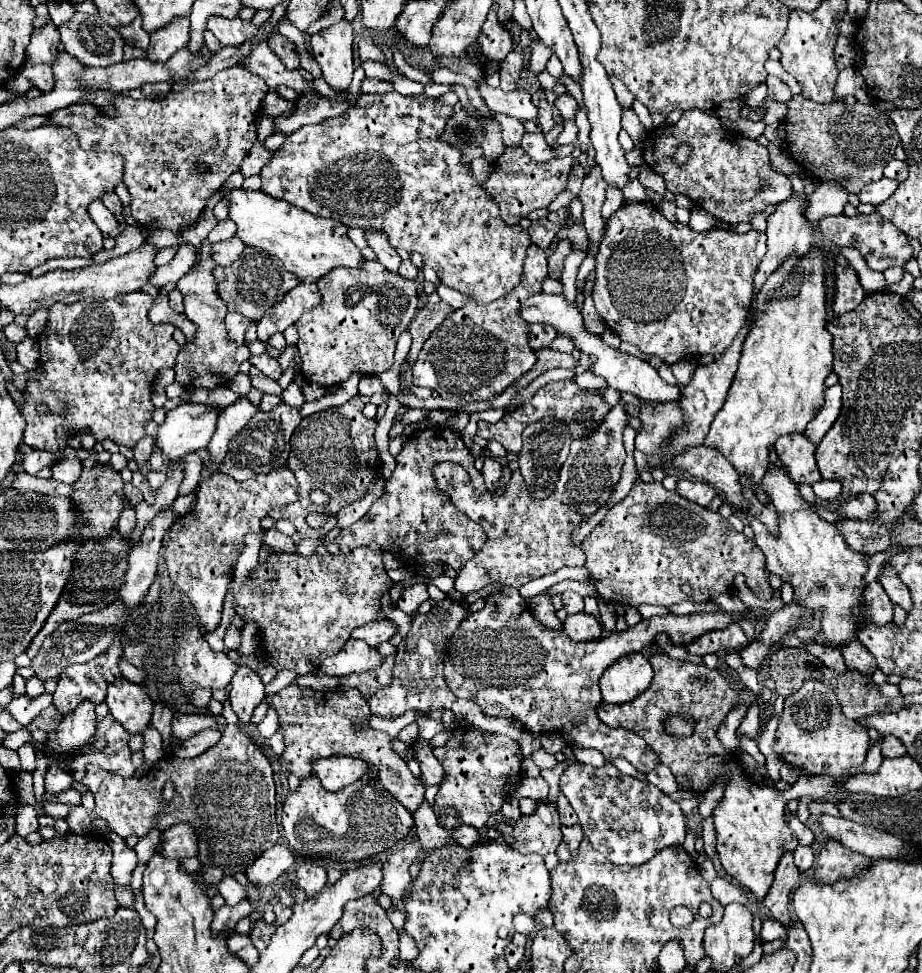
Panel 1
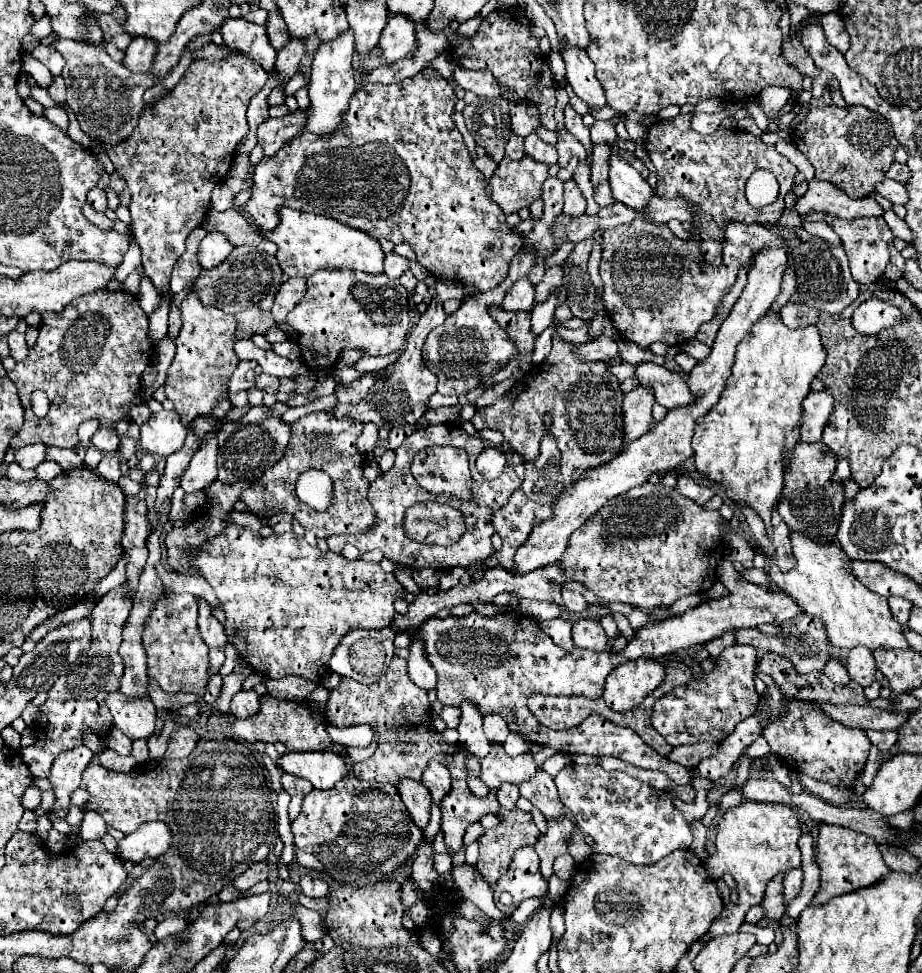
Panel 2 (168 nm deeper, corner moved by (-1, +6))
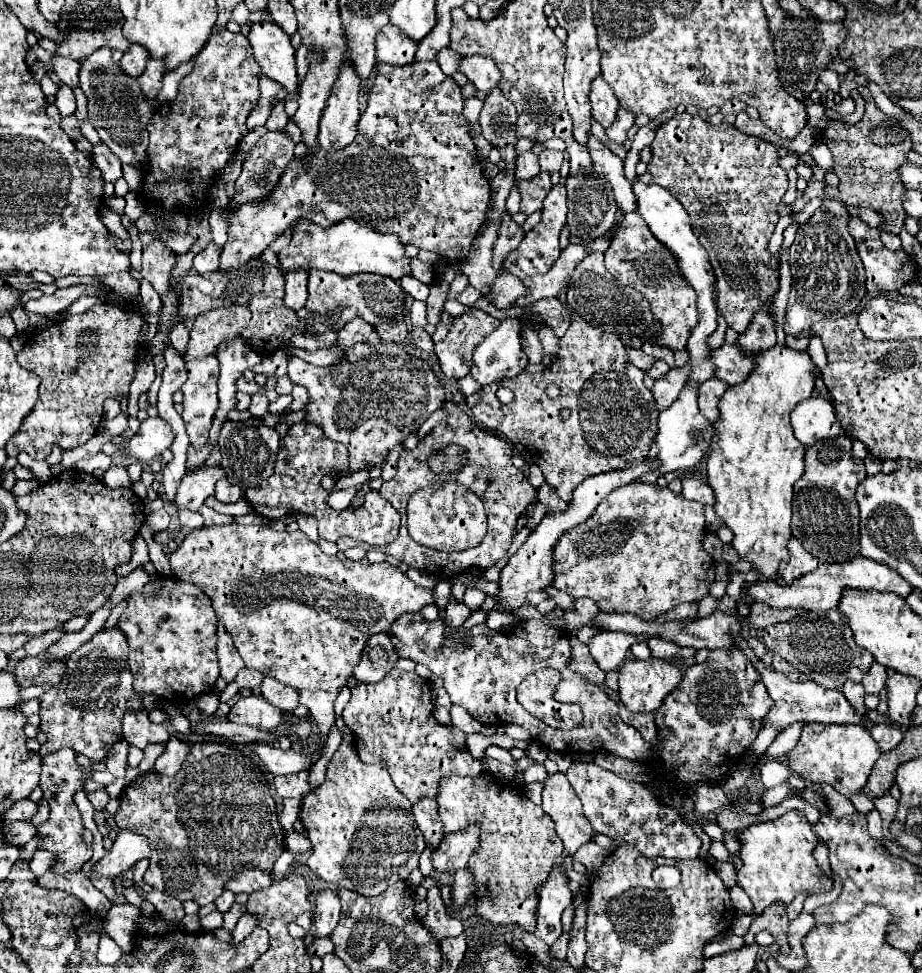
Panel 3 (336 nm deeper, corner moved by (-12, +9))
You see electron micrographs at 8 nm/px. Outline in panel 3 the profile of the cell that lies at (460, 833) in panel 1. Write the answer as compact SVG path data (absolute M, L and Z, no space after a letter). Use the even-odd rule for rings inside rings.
M431 885L429 893L427 893L427 903L429 903L429 911L423 917L423 925L433 933L435 939L443 939L443 937L457 937L463 933L463 923L459 919L451 919L445 913L445 903L441 897L441 889L439 885Z

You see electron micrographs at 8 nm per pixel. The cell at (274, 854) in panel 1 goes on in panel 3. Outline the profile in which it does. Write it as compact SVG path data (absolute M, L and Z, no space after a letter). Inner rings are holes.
M249 869L249 871L237 875L235 879L231 879L231 881L225 885L225 889L233 891L233 893L253 893L253 891L257 891L257 889L269 887L271 883L273 883L273 879L271 879L269 873L263 873L263 871L259 871L259 869Z

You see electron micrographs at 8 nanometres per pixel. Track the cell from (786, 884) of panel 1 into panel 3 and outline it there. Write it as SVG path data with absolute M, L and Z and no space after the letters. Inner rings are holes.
M775 903L771 907L767 907L763 911L763 915L757 915L753 919L753 925L749 927L747 935L743 937L745 943L753 943L755 935L759 931L769 931L773 937L775 937L775 943L779 943L781 951L789 951L789 943L787 943L787 925L789 925L789 919L787 919L787 913L785 913L785 907L783 903Z

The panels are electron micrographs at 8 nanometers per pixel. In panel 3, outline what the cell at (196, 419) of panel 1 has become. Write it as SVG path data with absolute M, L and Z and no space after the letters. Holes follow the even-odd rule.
M149 417L141 423L139 431L131 437L127 451L121 451L123 455L133 455L139 461L153 461L163 451L167 451L173 445L173 429L171 425L161 417Z

